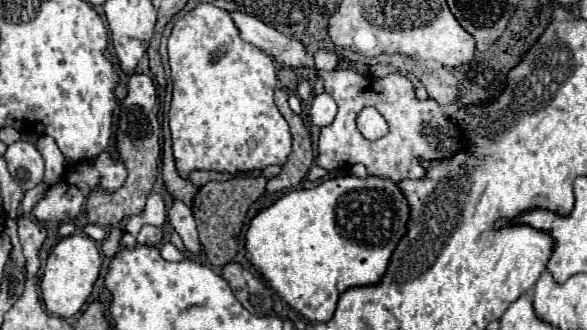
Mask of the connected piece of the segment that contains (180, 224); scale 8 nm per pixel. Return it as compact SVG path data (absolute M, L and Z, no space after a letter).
M175 201L173 207L169 209L169 219L171 219L171 225L175 227L175 231L181 235L187 251L193 253L193 255L199 255L201 243L199 243L199 237L197 237L197 229L195 229L195 219L193 219L191 207L187 207L181 201Z

